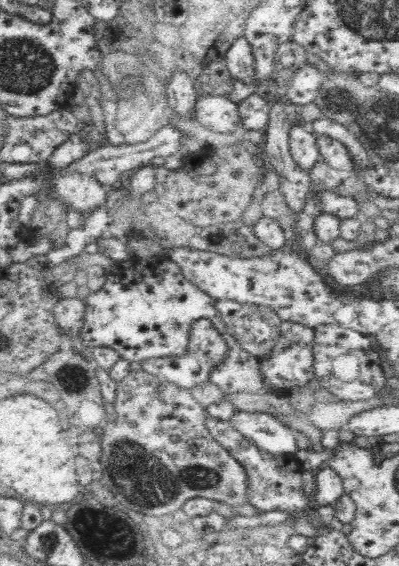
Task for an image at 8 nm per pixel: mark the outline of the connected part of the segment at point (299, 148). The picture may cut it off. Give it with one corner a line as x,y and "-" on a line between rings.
293,123
289,130
289,147
295,163
307,173
321,157
315,141
315,133
297,123

